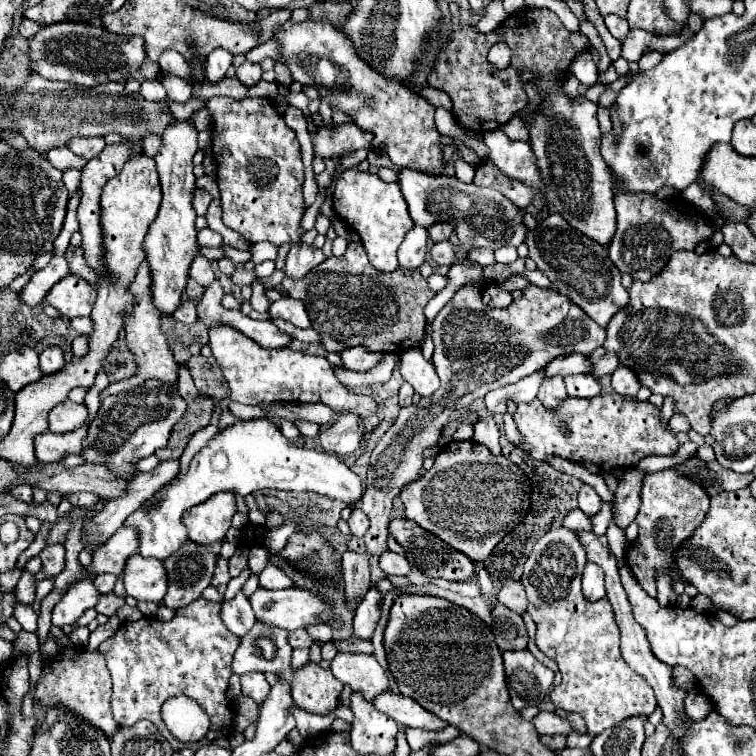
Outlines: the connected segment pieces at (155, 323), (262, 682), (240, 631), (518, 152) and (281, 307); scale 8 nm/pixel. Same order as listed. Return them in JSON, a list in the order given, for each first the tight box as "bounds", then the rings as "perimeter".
[{"bounds":[100,261,178,400],"perimeter":[[[144,261],[136,273],[136,279],[134,283],[130,285],[130,291],[134,295],[134,309],[126,315],[126,345],[128,349],[132,351],[134,355],[134,361],[138,365],[136,373],[128,379],[124,379],[119,382],[110,383],[101,393],[100,398],[103,400],[107,396],[117,395],[121,392],[130,391],[134,389],[136,385],[148,381],[148,379],[158,379],[158,381],[164,381],[168,385],[174,385],[178,381],[178,363],[174,361],[172,357],[172,351],[168,349],[168,343],[166,343],[166,337],[164,333],[160,331],[160,311],[152,305],[152,293],[150,293],[150,269],[148,269],[148,263]]]},{"bounds":[240,671,270,703],"perimeter":[[[260,671],[242,675],[240,683],[242,683],[242,693],[252,697],[256,703],[262,703],[270,691],[270,683],[264,679],[264,673],[260,673]]]},{"bounds":[220,591,256,637],"perimeter":[[[238,591],[234,595],[234,599],[222,603],[220,617],[222,617],[224,625],[228,627],[228,631],[232,631],[238,637],[244,637],[244,633],[248,633],[250,627],[256,623],[256,617],[248,603],[248,597],[242,591]]]},{"bounds":[484,129,546,211],"perimeter":[[[498,129],[486,131],[484,143],[490,149],[490,159],[502,173],[538,189],[534,207],[540,211],[542,205],[546,203],[546,195],[544,195],[544,185],[540,181],[540,173],[536,171],[536,157],[532,153],[532,147],[526,141],[508,139],[506,133]]]},{"bounds":[268,295,310,329],"perimeter":[[[288,295],[274,301],[268,315],[270,315],[270,319],[280,317],[280,319],[284,319],[284,321],[292,323],[294,327],[300,327],[300,329],[310,327],[310,319],[308,319],[308,313],[304,309],[304,303],[300,303],[298,299],[292,299]]]}]

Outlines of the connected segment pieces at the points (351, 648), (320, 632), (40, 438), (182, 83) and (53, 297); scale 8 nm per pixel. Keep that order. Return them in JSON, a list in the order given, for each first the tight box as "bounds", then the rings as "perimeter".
[{"bounds":[334,637,374,653],"perimeter":[[[350,637],[350,639],[346,639],[346,641],[334,641],[334,645],[336,645],[338,651],[344,651],[344,653],[362,653],[362,651],[364,651],[364,653],[372,653],[372,651],[374,651],[370,639],[362,641],[362,639]]]},{"bounds":[306,625,332,643],"perimeter":[[[312,625],[312,627],[306,627],[306,629],[310,631],[314,641],[320,641],[320,643],[332,641],[332,629],[328,625]]]},{"bounds":[34,419,90,463],"perimeter":[[[87,419],[80,429],[64,433],[64,435],[56,435],[50,431],[36,435],[34,445],[36,445],[38,463],[54,463],[54,461],[62,461],[66,455],[80,453],[88,423],[90,423],[90,419]]]},{"bounds":[156,71,192,103],"perimeter":[[[158,71],[156,81],[160,81],[164,85],[164,89],[168,91],[170,99],[174,99],[178,103],[186,103],[192,97],[192,83],[186,79],[180,79],[178,75],[168,75],[164,71]]]},{"bounds":[46,275,96,319],"perimeter":[[[76,275],[64,277],[60,283],[52,287],[46,295],[46,303],[60,311],[64,319],[88,317],[96,299],[96,287],[84,283],[84,279]]]}]

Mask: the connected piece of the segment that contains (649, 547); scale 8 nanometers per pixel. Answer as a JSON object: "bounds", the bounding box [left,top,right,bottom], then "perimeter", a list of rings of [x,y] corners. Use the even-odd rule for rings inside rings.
{"bounds":[625,469,710,597],"perimeter":[[[674,469],[648,473],[644,477],[642,505],[636,517],[640,533],[634,544],[627,547],[625,554],[626,567],[632,571],[632,575],[648,595],[656,597],[656,573],[660,571],[668,571],[672,581],[682,581],[680,571],[676,571],[676,551],[706,519],[710,507],[708,503],[710,499],[706,491],[698,483],[676,473]]]}

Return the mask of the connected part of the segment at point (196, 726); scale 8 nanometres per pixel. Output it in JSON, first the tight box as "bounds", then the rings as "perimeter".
{"bounds":[162,697,210,743],"perimeter":[[[188,697],[168,699],[162,705],[162,719],[170,733],[182,743],[196,743],[210,729],[210,719],[206,711]]]}

